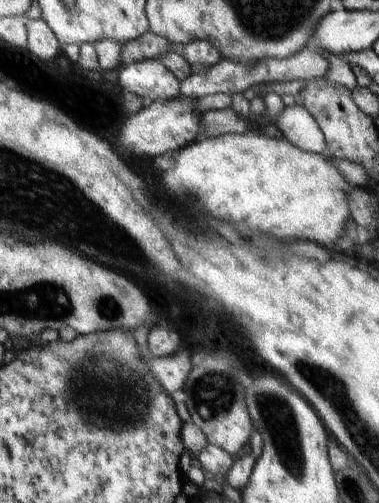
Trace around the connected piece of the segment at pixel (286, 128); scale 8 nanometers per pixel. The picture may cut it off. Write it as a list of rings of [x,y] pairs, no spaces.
[[[286,106],[277,115],[275,125],[285,139],[307,152],[327,155],[324,134],[304,106]]]

